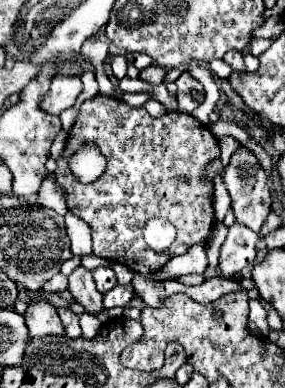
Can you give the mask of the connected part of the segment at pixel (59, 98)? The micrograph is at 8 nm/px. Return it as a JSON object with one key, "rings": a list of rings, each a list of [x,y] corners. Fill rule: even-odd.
{"rings":[[[58,74],[52,78],[52,86],[48,94],[40,100],[40,108],[48,114],[60,116],[62,110],[72,108],[76,102],[76,96],[82,92],[80,76],[64,76]]]}

